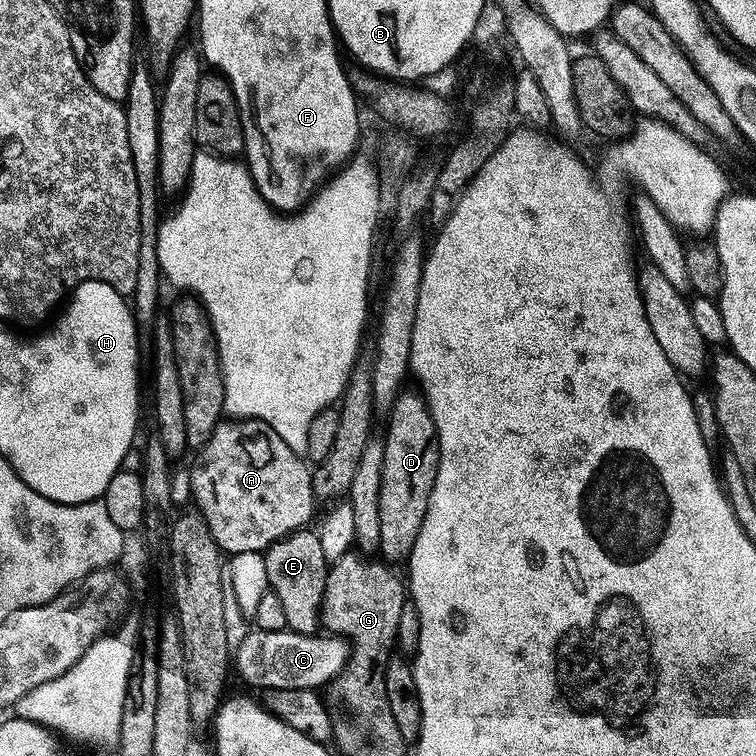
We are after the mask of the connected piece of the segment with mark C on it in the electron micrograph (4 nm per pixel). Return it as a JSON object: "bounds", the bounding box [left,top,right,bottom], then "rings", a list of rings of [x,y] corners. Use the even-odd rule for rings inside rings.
{"bounds":[236,630,352,691],"rings":[[[290,630],[283,632],[251,631],[245,642],[236,650],[240,658],[240,672],[248,684],[263,691],[271,690],[314,690],[331,685],[344,672],[352,656],[352,645],[343,637],[331,634],[306,636]],[[260,658],[260,662],[258,660]],[[260,664],[260,674],[252,674]]]}

